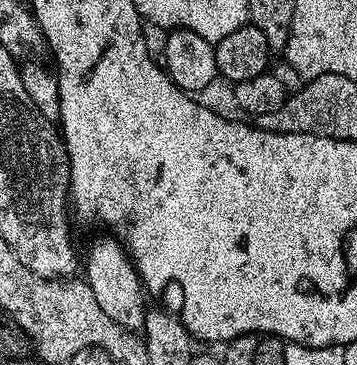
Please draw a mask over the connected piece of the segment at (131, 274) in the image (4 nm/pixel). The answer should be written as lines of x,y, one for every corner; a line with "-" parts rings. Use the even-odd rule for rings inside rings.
116,237
97,238
89,246
89,255
84,255
83,270
85,266
84,281
89,283
91,292
95,292
95,301
99,303
99,308
115,320
125,330
134,332
144,331
146,291
141,284
141,277
137,275
133,263
122,243

